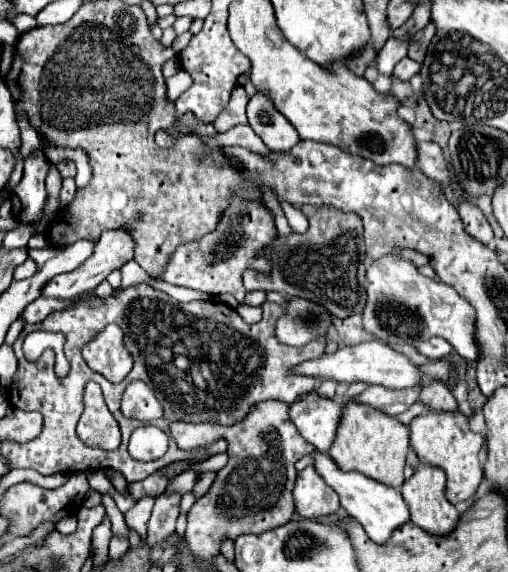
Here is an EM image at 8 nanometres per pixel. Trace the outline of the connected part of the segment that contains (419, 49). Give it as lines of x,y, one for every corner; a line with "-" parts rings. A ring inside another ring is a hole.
430,22
426,28
422,28
418,34
412,36
410,46
408,46
408,56
410,56
412,60
416,60
416,62
422,62
422,60
424,60
426,48
428,48
434,32
436,32
436,26

